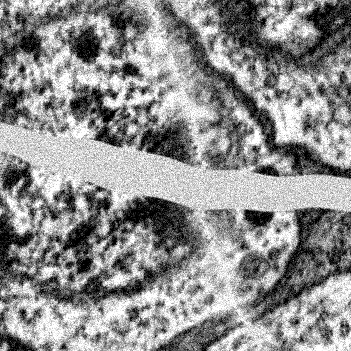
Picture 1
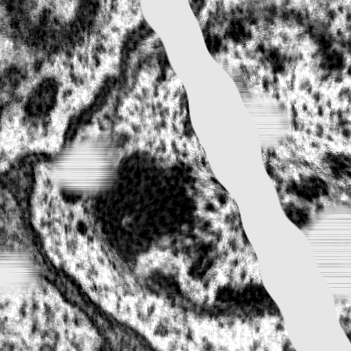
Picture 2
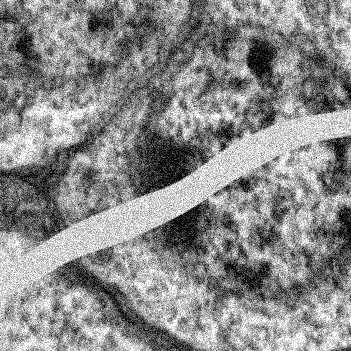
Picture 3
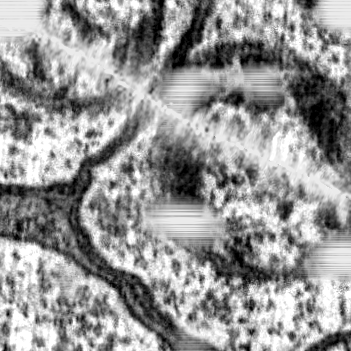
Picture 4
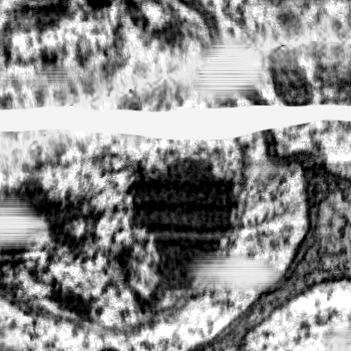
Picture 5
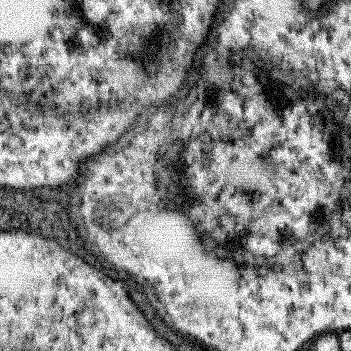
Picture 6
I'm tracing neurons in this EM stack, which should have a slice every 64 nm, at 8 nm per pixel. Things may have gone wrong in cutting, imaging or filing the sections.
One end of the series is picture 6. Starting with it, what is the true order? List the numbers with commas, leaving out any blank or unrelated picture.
6, 4, 3, 1, 2, 5

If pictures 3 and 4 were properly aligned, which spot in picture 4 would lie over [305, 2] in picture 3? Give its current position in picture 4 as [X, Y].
[298, 4]

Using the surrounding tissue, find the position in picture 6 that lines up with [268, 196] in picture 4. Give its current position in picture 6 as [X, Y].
[259, 194]

